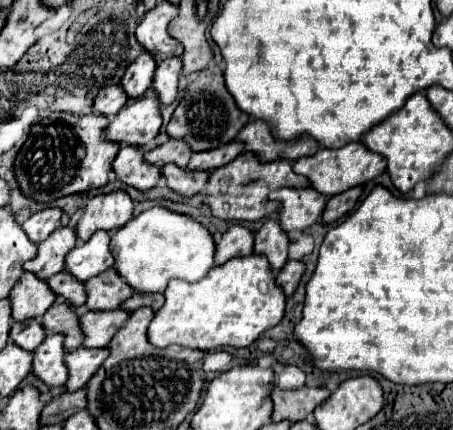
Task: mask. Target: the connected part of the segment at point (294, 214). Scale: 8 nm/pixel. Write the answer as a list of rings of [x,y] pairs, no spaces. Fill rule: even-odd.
[[[310,187],[306,189],[278,189],[272,191],[268,195],[268,199],[278,201],[280,209],[278,209],[278,221],[282,231],[290,233],[292,229],[308,229],[310,225],[314,225],[326,205],[326,197],[318,195],[318,191],[310,191]]]

